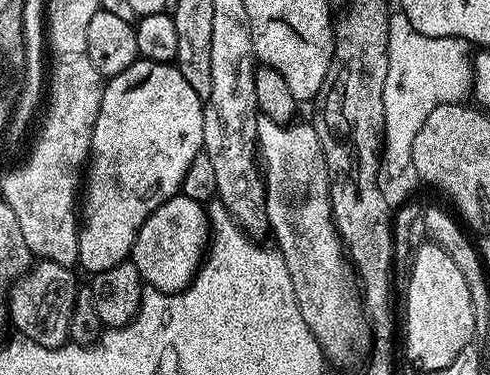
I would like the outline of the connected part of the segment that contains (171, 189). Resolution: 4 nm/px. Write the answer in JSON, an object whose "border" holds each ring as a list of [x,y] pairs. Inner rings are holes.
{"border":[[[138,59],[131,67],[127,67],[127,71],[105,81],[99,115],[91,135],[91,160],[83,181],[83,204],[79,209],[77,227],[77,265],[85,268],[86,274],[111,271],[111,267],[126,261],[133,252],[137,232],[150,213],[170,197],[180,194],[181,180],[183,175],[187,175],[187,167],[191,167],[191,159],[199,156],[205,148],[204,122],[203,99],[195,95],[195,90],[187,83],[187,79],[183,79],[176,64],[164,65]]]}

